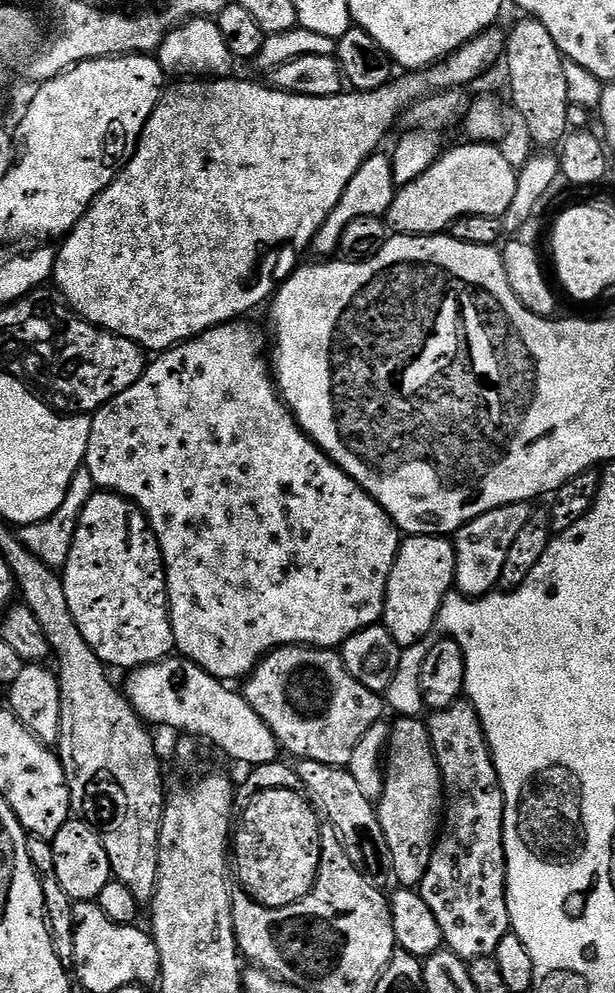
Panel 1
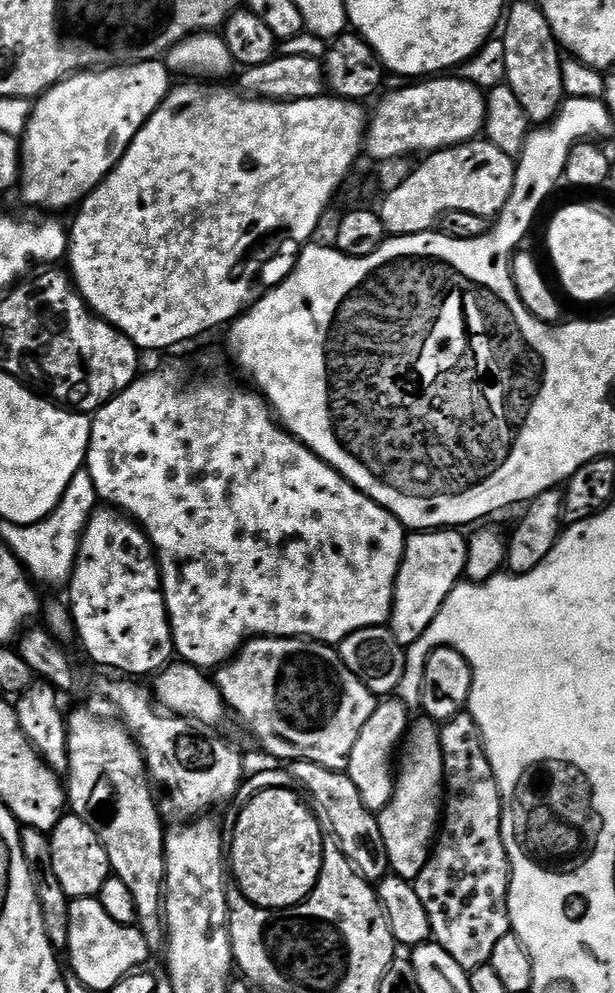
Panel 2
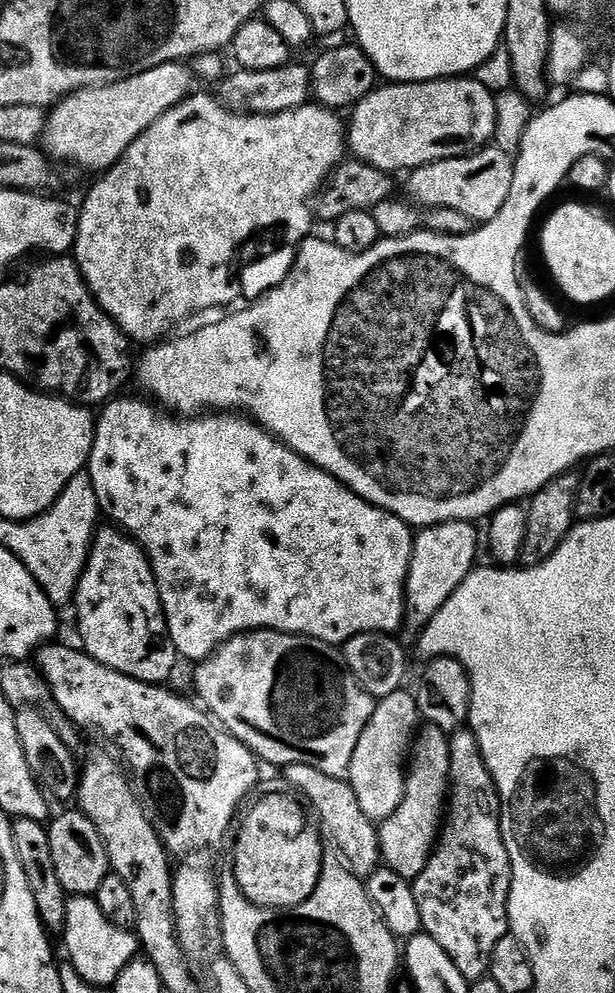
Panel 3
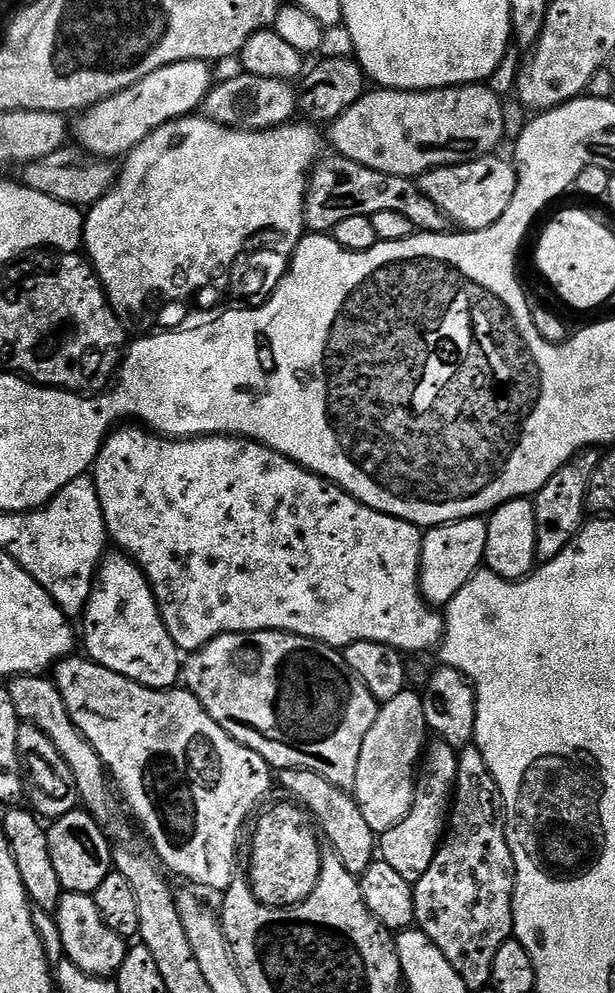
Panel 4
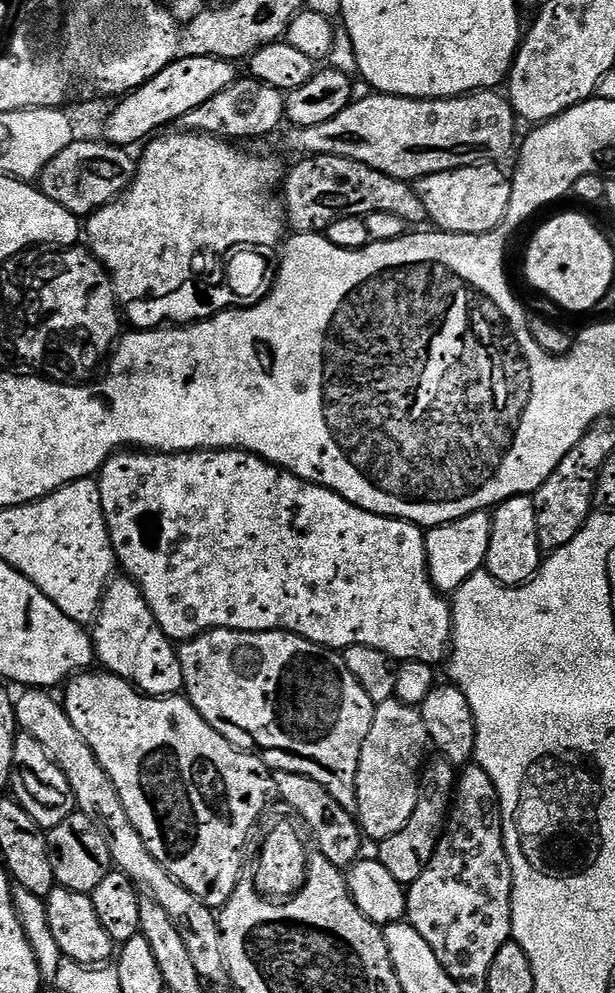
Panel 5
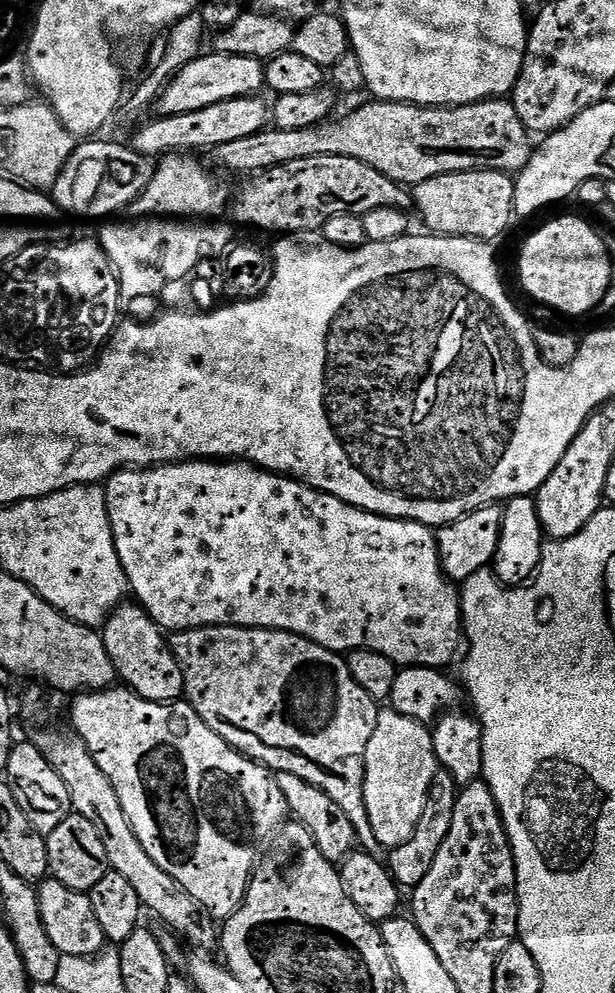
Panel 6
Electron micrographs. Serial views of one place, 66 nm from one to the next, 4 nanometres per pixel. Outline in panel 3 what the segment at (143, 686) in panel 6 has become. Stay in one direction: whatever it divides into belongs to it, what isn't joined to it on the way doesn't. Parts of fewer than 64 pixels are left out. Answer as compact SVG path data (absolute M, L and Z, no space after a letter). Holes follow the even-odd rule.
M115 526L107 527L101 527L92 540L92 552L88 555L76 591L74 609L76 608L76 624L80 627L79 643L83 651L102 662L102 666L110 666L110 670L118 670L147 684L167 685L167 680L171 678L178 663L178 657L168 633L168 623L164 617L164 607L158 594L158 582L154 578L152 564L144 549L127 532Z

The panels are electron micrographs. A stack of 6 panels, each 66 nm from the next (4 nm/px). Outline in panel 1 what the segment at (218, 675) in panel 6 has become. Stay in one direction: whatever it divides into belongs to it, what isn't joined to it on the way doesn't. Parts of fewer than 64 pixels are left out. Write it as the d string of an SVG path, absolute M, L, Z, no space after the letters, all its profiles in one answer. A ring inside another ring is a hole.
M289 646L269 652L256 665L252 675L243 681L242 694L248 705L264 719L266 726L270 726L285 753L289 752L300 760L322 762L331 768L347 766L362 734L381 719L380 711L386 708L385 701L377 693L366 690L366 686L346 670L339 651L311 646Z

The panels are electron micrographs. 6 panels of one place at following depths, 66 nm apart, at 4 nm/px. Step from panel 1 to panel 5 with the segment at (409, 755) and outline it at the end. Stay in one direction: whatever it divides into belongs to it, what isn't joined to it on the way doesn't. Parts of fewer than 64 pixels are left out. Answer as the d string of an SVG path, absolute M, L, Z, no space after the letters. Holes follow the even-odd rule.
M436 758L423 769L420 778L420 797L418 806L414 806L414 814L410 814L410 822L398 834L379 841L378 859L398 882L405 886L412 884L426 870L430 858L434 858L434 850L438 846L441 836L446 831L450 819L452 802L456 794L457 769L449 760Z

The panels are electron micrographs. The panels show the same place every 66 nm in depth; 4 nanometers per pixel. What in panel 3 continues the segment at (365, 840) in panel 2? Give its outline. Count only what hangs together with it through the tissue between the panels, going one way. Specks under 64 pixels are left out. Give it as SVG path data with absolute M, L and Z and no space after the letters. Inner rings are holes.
M289 764L283 769L283 779L287 780L289 789L301 792L299 795L305 801L312 800L316 812L320 815L319 827L326 833L327 839L337 844L339 855L343 863L351 868L355 876L367 878L376 873L381 867L380 858L380 834L377 825L366 814L362 814L362 808L358 806L358 800L354 798L354 790L347 780L330 778L330 774L322 774L322 770L314 770L314 766L302 766L301 764Z

